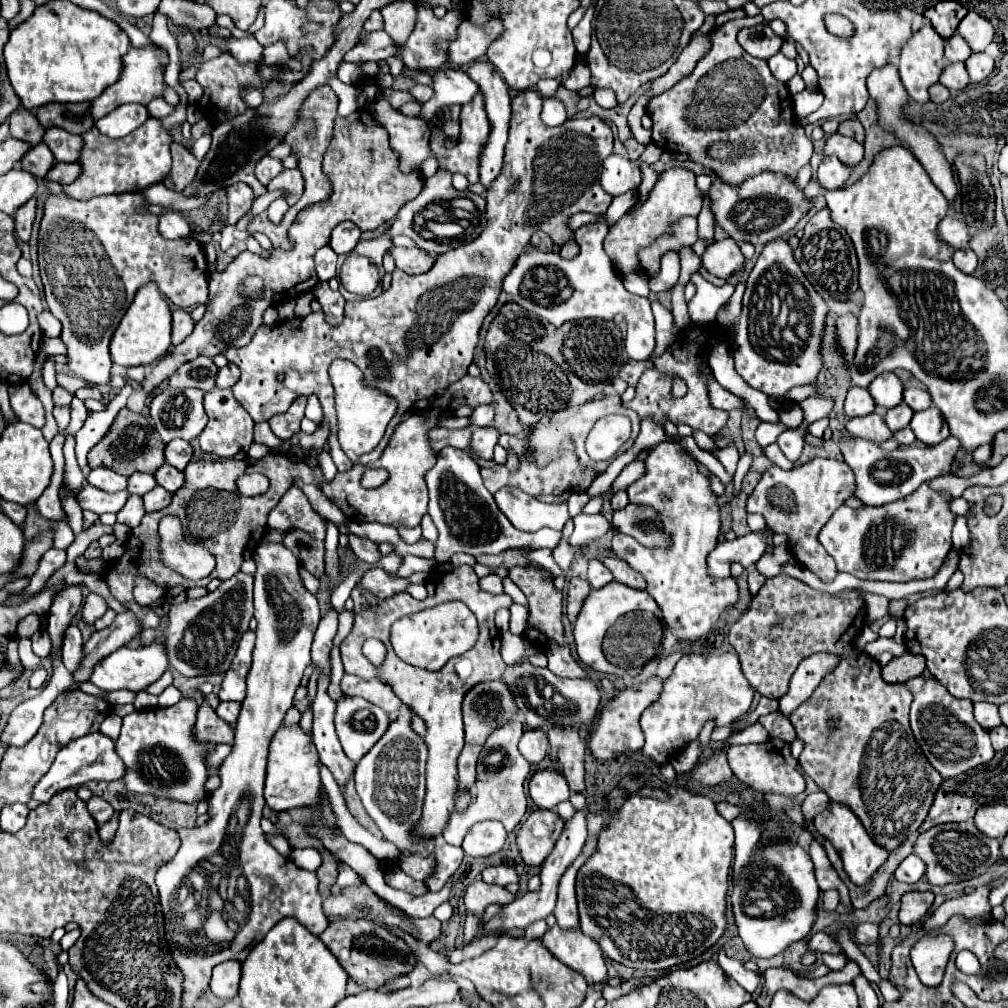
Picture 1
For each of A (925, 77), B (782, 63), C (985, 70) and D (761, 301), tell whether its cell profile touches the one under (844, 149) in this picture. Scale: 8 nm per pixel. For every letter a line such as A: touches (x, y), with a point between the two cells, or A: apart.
A: apart
B: apart
C: apart
D: apart

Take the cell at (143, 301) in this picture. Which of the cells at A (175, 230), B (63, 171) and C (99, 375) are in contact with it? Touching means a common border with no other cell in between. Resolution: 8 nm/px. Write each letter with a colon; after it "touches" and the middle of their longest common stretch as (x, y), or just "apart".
A: apart
B: apart
C: touches (128, 308)

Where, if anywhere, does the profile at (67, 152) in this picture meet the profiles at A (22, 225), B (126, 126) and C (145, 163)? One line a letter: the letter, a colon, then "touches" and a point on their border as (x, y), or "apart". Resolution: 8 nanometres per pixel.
A: apart
B: apart
C: touches (80, 148)

